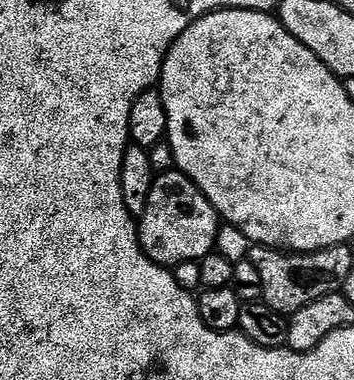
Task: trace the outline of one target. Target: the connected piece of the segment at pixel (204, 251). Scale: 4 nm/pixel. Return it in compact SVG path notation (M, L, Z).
M180 172L156 175L147 212L139 219L141 248L151 261L166 268L176 268L185 262L200 262L214 253L218 229L217 210L188 176Z

